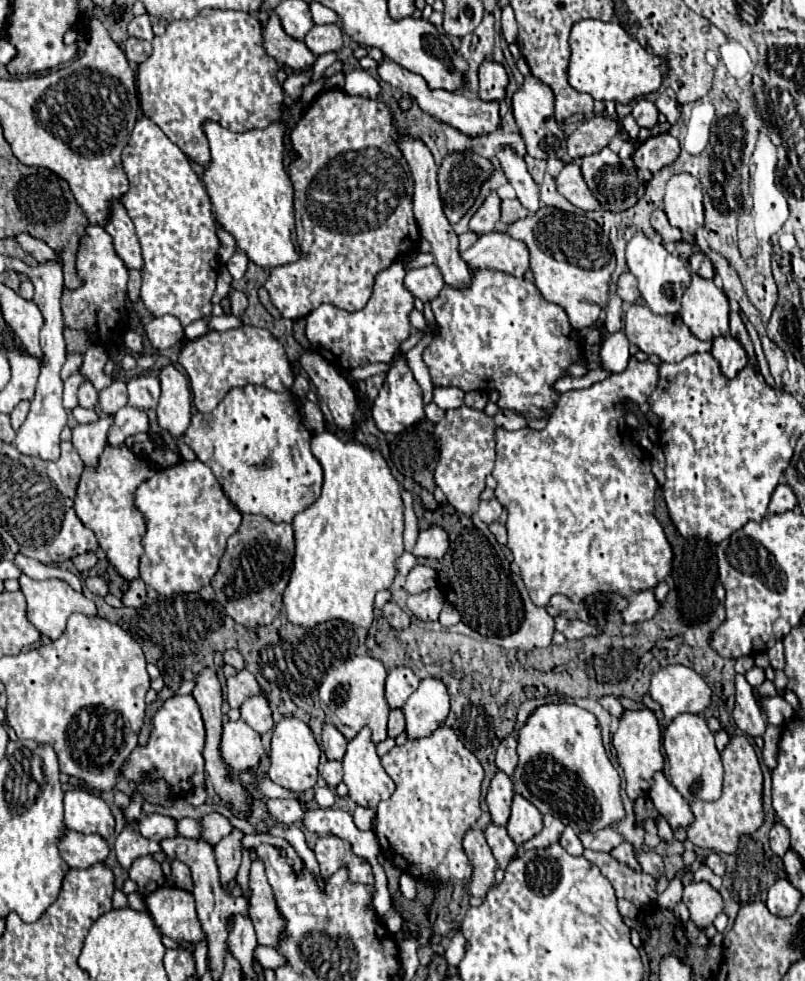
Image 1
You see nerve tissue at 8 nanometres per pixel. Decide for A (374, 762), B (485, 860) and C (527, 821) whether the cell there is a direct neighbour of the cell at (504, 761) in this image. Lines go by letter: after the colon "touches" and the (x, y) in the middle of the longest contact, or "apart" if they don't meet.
A: apart
B: apart
C: apart

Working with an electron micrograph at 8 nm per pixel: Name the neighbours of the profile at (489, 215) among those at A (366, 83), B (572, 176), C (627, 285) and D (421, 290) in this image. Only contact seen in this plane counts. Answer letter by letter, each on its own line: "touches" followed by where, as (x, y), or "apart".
A: apart
B: apart
C: apart
D: apart

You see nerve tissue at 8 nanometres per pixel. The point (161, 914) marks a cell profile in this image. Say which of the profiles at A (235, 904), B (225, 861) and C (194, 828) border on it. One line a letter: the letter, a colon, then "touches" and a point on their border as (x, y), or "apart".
A: touches (198, 915)
B: apart
C: apart

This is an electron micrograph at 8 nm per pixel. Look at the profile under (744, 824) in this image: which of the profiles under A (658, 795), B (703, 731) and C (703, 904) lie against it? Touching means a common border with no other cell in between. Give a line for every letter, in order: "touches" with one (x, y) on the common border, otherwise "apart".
A: touches (692, 814)
B: touches (721, 784)
C: apart

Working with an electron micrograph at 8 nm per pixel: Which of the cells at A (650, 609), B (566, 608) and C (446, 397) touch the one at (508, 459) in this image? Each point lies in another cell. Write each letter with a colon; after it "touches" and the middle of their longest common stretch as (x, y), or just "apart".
A: touches (640, 591)
B: touches (564, 596)
C: apart

